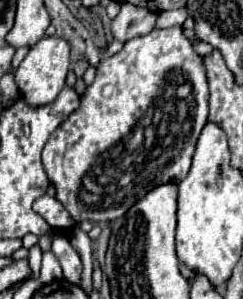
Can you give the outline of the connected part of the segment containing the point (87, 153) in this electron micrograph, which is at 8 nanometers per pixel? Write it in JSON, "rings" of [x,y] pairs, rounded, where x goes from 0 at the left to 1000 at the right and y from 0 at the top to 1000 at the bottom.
{"rings":[[[691,90],[691,97],[634,97],[593,124],[535,130],[510,164],[461,191],[436,191],[412,204],[395,264],[387,278],[354,298],[354,318],[337,324],[329,358],[206,452],[181,512],[173,512],[173,545],[189,565],[189,585],[206,612],[230,625],[230,666],[288,706],[288,719],[321,739],[362,732],[362,739],[469,739],[502,726],[568,666],[584,666],[617,632],[642,619],[691,612],[691,605],[749,605],[774,585],[790,512],[807,492],[807,465],[856,398],[856,258],[840,237],[840,197],[798,171],[798,151],[774,137],[757,117],[749,90]]]}

